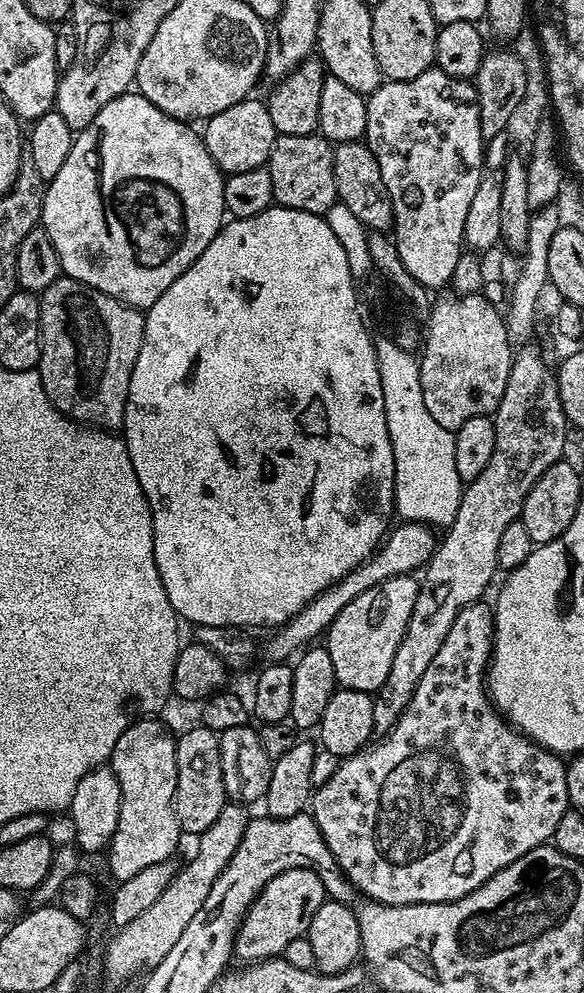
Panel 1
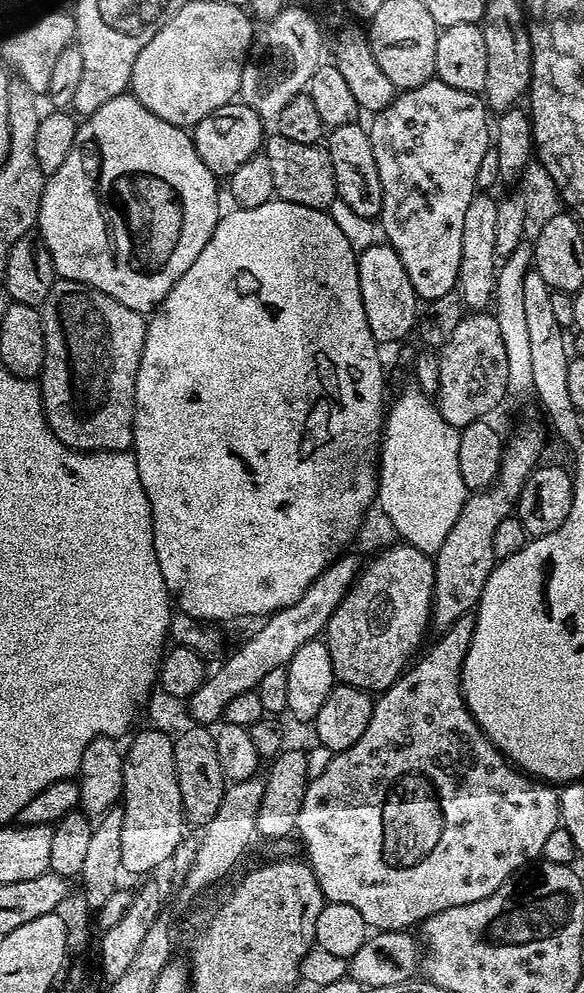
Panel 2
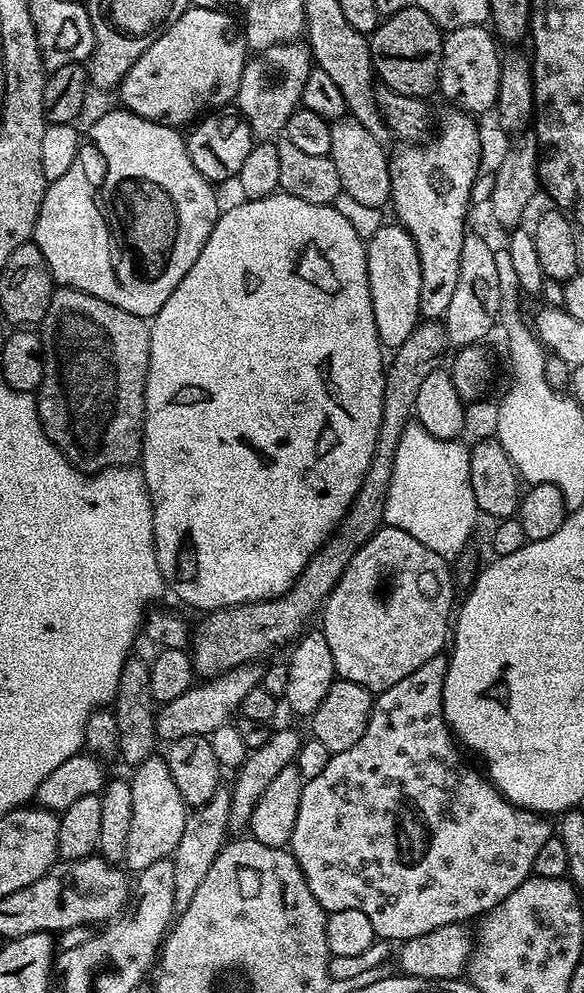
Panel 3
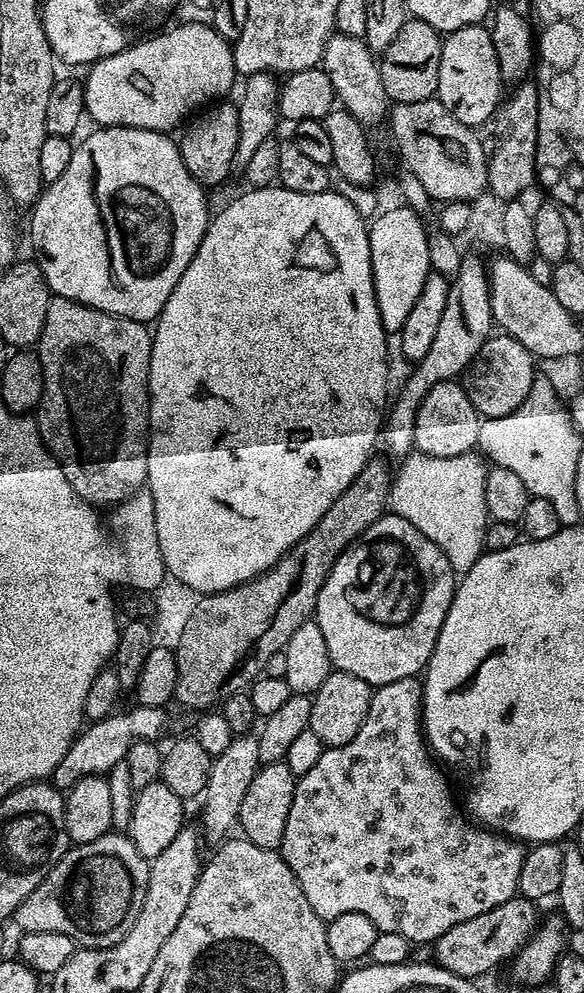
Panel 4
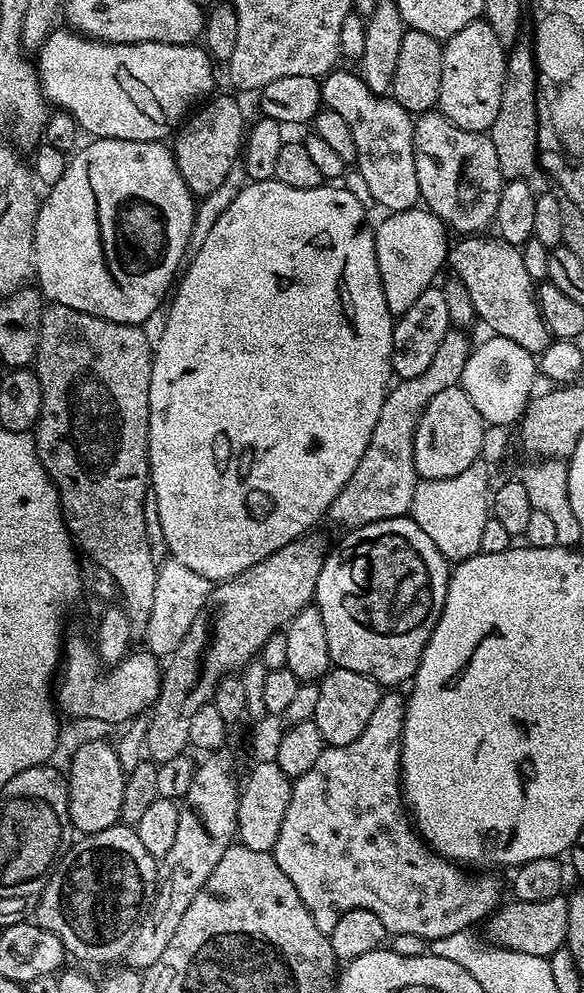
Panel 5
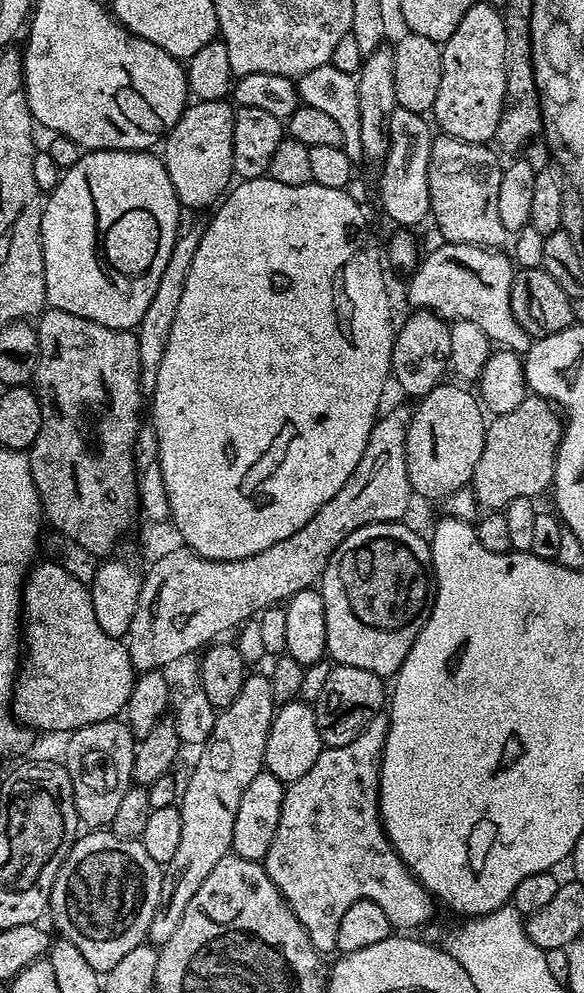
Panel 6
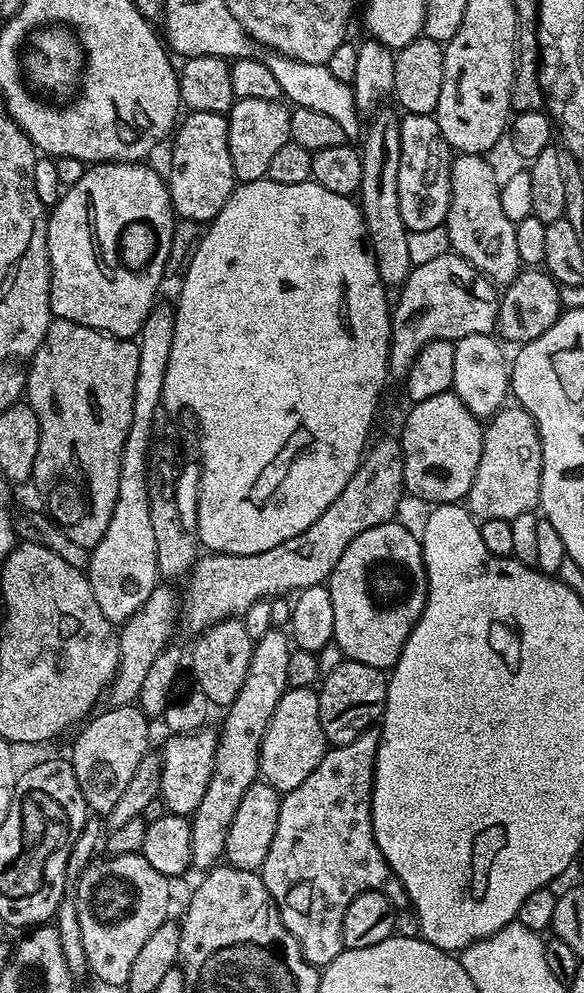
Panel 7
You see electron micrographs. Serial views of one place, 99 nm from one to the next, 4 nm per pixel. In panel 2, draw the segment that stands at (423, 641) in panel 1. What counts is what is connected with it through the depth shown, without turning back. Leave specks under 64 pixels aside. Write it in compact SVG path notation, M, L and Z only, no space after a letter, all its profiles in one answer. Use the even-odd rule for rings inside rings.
M520 424L516 433L507 437L500 472L495 482L483 490L476 490L469 495L462 506L462 514L458 514L458 522L454 522L450 534L446 534L446 542L434 553L434 594L432 595L431 627L437 630L448 628L458 618L469 615L480 602L480 595L486 586L486 578L490 578L498 561L494 554L494 529L502 522L502 518L513 515L516 499L522 494L522 486L531 478L535 468L541 467L540 455L544 452L544 428L540 424Z

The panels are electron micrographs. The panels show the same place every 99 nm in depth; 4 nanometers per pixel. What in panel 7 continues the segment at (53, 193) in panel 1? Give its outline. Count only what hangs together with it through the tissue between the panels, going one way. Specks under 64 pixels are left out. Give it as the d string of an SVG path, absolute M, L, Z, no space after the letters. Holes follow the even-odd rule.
M96 162L85 167L82 178L78 182L67 185L60 201L51 209L48 218L48 257L52 267L52 303L53 317L78 322L82 326L90 326L99 332L108 332L112 336L136 338L140 335L140 327L149 312L157 303L156 291L164 280L164 267L168 264L168 255L172 252L172 199L168 197L168 186L163 175L160 176L152 168L147 168L144 162Z

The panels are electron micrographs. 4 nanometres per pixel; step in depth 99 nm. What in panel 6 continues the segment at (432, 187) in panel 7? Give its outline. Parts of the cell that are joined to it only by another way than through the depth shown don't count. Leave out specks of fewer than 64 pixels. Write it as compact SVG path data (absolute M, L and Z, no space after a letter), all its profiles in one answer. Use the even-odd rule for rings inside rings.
M397 106L392 115L390 125L390 139L388 141L388 155L382 161L384 173L380 176L380 202L385 212L394 223L400 224L401 229L415 229L415 224L420 224L429 219L432 210L432 198L430 196L430 154L434 139L434 128L431 123L427 124L425 117L418 112L411 112Z

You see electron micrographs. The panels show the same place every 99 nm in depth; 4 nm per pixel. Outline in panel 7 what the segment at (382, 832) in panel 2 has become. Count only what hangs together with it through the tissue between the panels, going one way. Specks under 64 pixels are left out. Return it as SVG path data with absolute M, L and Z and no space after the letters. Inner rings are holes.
M373 726L365 730L358 738L354 738L354 742L329 747L328 751L324 753L322 762L318 762L314 774L310 774L310 778L306 778L306 782L302 782L302 786L294 786L294 790L283 793L280 809L278 810L278 830L274 830L274 842L270 842L270 854L266 854L266 862L258 870L261 878L264 879L266 890L270 890L270 894L278 906L278 914L282 918L286 930L290 930L290 934L294 934L294 938L298 942L306 962L310 962L317 970L323 970L327 964L334 962L334 958L338 958L340 952L344 951L342 918L346 918L346 906L350 906L350 902L354 902L354 898L358 898L358 894L363 892L380 892L393 906L408 904L408 895L404 892L402 882L392 872L392 868L386 862L382 850L378 850L378 842L374 838L374 826L372 825L372 779L376 773L376 751L380 741L379 727Z

